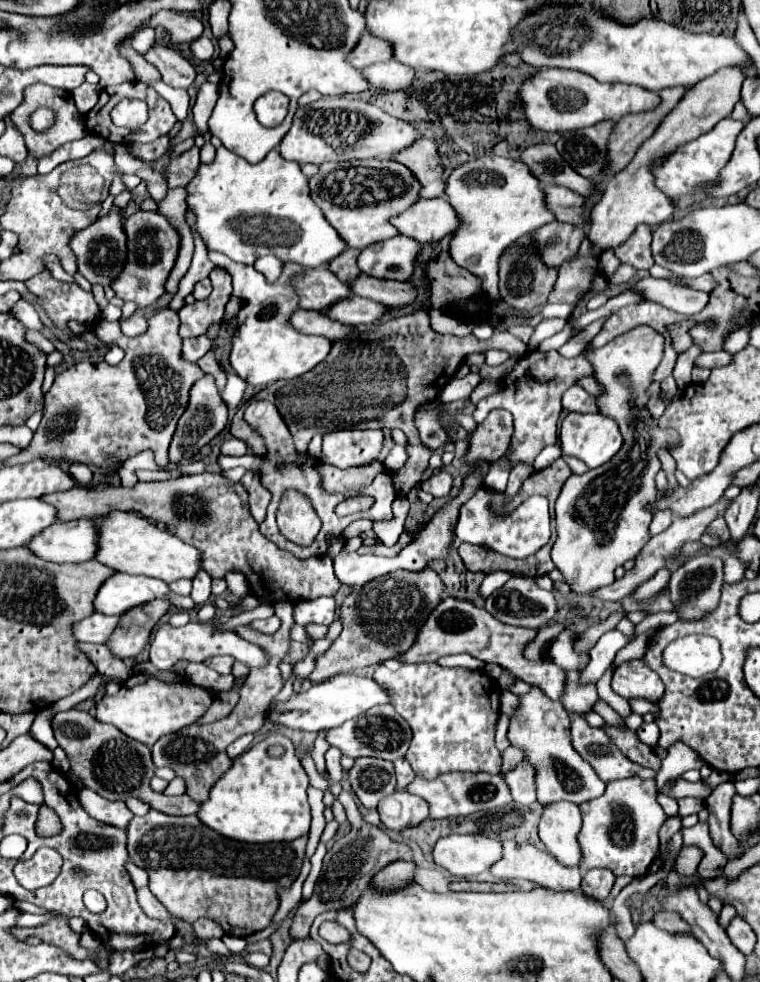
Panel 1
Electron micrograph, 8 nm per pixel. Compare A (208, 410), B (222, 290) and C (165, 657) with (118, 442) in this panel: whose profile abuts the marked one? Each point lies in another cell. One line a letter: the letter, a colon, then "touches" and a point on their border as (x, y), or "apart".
A: touches (180, 417)
B: touches (179, 325)
C: apart

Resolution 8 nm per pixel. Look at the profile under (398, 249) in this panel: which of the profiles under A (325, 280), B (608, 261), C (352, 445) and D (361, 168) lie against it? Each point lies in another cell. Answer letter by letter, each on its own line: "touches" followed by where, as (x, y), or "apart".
A: apart
B: apart
C: apart
D: touches (380, 241)

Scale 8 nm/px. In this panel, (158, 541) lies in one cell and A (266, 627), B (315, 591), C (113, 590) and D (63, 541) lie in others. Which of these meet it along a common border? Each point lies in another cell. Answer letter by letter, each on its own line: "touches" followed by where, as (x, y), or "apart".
A: apart
B: touches (127, 511)
C: touches (144, 575)
D: touches (97, 537)

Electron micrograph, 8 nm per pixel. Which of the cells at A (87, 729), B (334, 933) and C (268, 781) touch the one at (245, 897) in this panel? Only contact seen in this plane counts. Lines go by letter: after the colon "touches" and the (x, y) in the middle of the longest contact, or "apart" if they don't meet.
A: touches (171, 815)
B: apart
C: touches (244, 841)

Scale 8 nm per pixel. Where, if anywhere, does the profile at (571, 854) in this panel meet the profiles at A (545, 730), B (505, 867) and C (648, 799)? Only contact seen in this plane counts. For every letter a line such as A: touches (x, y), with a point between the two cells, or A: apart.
A: touches (563, 800)
B: touches (559, 861)
C: touches (577, 833)

